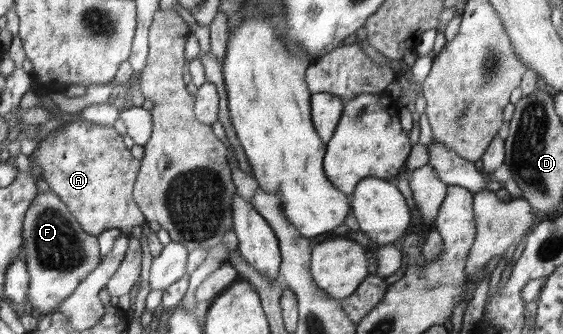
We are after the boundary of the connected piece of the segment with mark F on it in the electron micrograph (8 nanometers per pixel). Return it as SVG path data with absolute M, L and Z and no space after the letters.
M52 191L36 195L26 210L22 229L30 275L28 301L43 316L54 312L100 263L99 243L96 237L82 231L78 220Z

